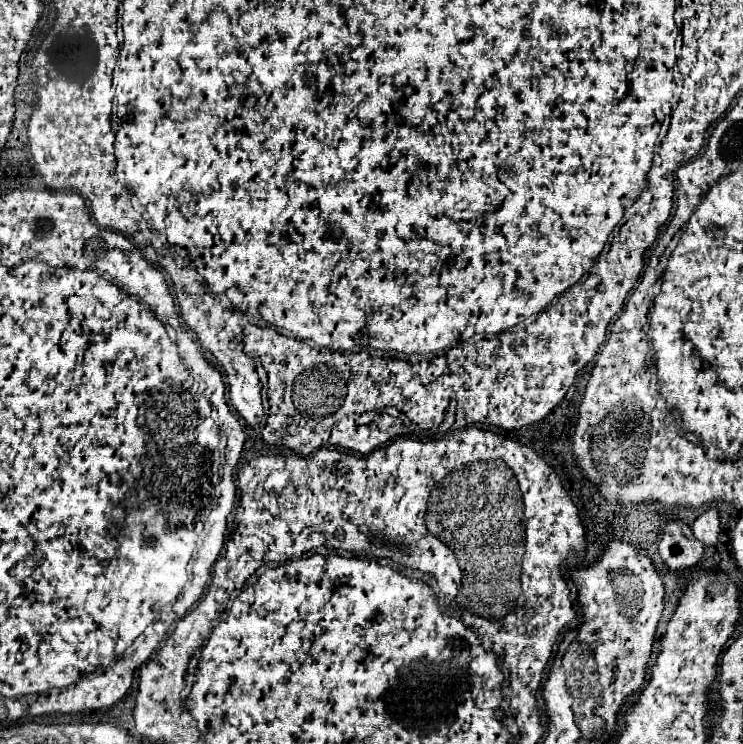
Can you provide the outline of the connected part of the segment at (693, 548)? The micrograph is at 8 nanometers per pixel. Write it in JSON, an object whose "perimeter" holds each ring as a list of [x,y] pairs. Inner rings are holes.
{"perimeter":[[[672,521],[662,535],[658,545],[660,557],[670,571],[686,571],[700,563],[704,555],[704,545],[694,539],[692,529],[682,521]]]}

